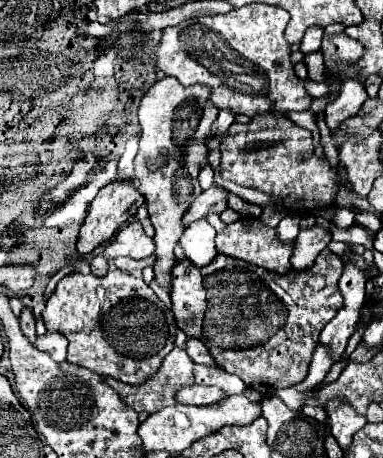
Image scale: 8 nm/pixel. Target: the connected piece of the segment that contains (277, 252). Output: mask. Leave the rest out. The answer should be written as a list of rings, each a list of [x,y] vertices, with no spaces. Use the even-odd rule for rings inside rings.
[[[241,218],[239,222],[225,226],[225,230],[221,230],[217,234],[215,244],[217,244],[219,254],[257,264],[257,266],[261,266],[261,268],[265,268],[269,272],[287,274],[291,270],[293,242],[281,242],[279,236],[275,234],[275,228],[263,224],[259,218]]]

